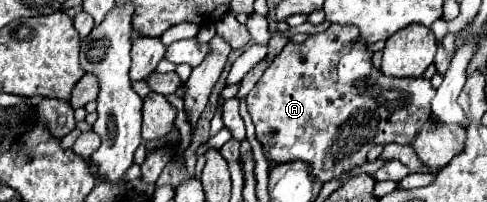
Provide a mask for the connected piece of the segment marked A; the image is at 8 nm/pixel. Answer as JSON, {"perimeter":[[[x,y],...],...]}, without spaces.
{"perimeter":[[[330,25],[326,31],[310,35],[304,43],[288,43],[246,97],[256,137],[268,149],[270,159],[278,163],[306,161],[312,165],[314,175],[326,183],[340,177],[350,167],[362,165],[372,143],[410,145],[418,131],[418,123],[430,115],[430,99],[436,89],[430,85],[430,79],[394,79],[386,77],[380,69],[372,69],[366,77],[366,61],[370,59],[370,51],[362,45],[358,29],[350,25]]]}

